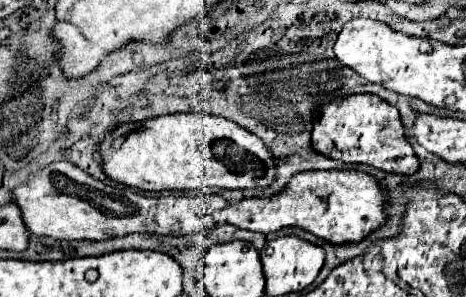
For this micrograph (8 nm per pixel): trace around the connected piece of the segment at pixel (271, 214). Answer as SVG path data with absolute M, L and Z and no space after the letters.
M328 170L328 172L300 172L292 176L288 188L272 198L248 198L214 214L218 224L232 224L254 232L278 232L296 226L314 236L342 246L358 244L370 232L382 228L388 220L384 186L374 176L358 170Z

